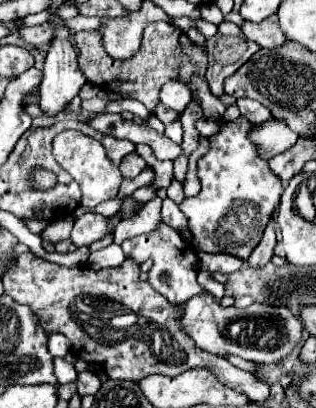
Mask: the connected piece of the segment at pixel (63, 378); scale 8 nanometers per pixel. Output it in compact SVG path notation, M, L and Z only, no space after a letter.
M55 358L55 376L59 378L59 384L75 382L77 380L77 370L71 362L65 362L63 358Z

